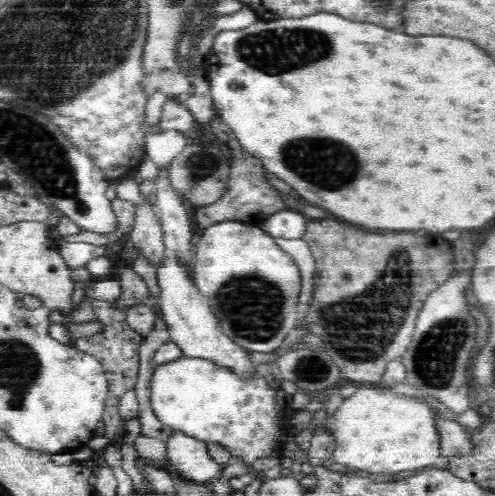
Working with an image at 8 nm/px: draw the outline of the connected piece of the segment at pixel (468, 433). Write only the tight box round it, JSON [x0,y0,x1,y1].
[438,420,476,457]

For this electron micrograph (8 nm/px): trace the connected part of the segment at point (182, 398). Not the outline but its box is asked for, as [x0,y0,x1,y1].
[150,355,288,462]

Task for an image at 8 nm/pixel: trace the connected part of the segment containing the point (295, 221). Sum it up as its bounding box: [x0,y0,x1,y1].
[260,206,308,239]

